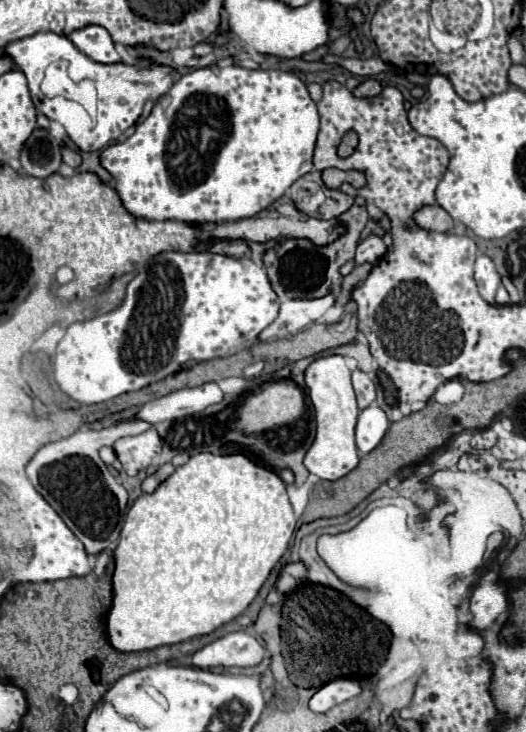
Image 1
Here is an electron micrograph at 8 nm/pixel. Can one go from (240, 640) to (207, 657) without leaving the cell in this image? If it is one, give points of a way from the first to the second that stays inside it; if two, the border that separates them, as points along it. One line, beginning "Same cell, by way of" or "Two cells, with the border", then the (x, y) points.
Same cell, by way of (232, 638), (209, 658)

